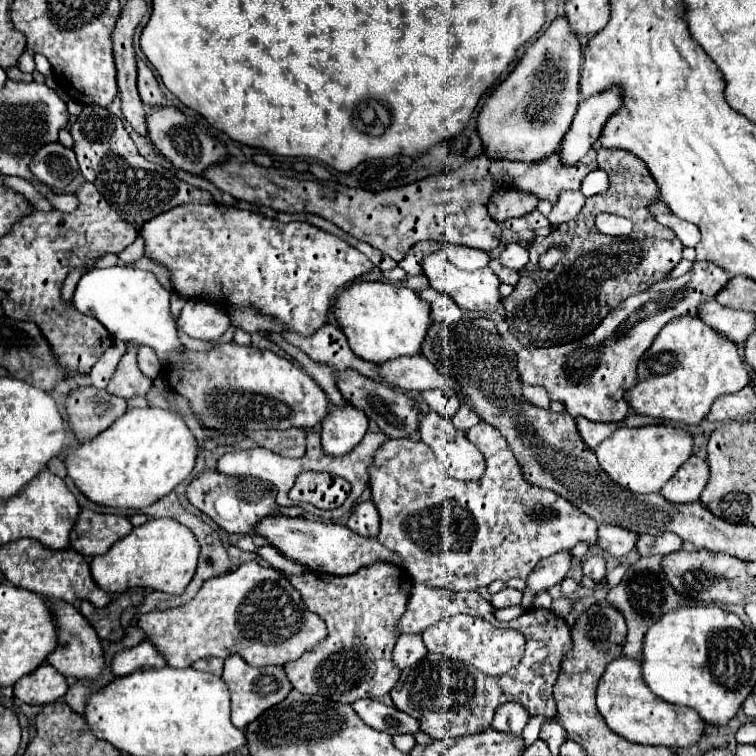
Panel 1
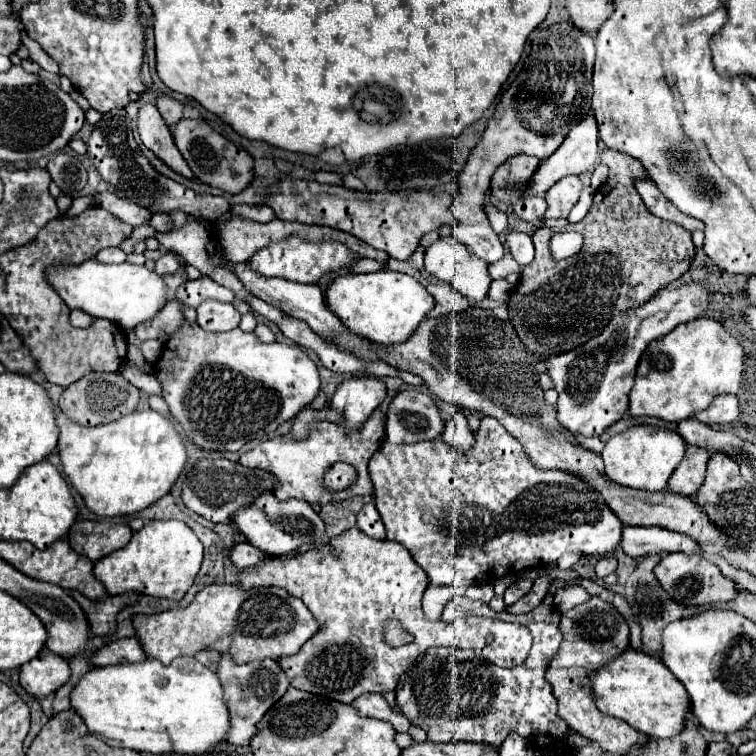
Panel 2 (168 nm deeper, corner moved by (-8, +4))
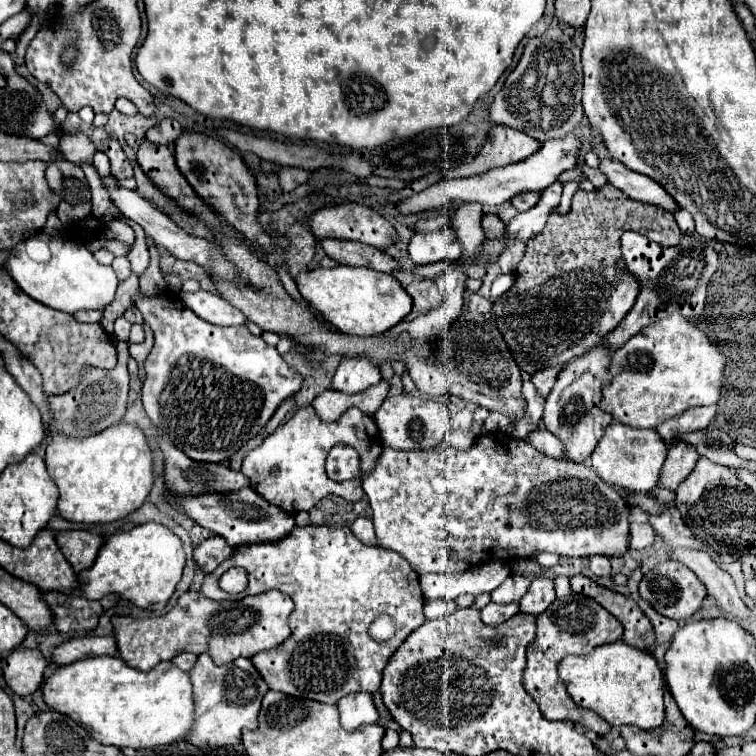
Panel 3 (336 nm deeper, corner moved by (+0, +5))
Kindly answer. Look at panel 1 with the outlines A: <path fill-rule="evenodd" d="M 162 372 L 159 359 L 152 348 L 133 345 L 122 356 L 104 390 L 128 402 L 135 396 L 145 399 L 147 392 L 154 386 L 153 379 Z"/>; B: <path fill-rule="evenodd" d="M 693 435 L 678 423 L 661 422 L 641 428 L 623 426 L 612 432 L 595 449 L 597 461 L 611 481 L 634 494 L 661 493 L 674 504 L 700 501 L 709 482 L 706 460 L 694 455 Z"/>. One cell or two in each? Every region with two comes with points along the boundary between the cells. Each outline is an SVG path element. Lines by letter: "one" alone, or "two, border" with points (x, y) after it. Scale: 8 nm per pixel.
A: two, border (138, 346), (136, 352), (138, 367), (152, 379)
B: two, border (693, 455), (665, 482), (659, 490), (660, 492)

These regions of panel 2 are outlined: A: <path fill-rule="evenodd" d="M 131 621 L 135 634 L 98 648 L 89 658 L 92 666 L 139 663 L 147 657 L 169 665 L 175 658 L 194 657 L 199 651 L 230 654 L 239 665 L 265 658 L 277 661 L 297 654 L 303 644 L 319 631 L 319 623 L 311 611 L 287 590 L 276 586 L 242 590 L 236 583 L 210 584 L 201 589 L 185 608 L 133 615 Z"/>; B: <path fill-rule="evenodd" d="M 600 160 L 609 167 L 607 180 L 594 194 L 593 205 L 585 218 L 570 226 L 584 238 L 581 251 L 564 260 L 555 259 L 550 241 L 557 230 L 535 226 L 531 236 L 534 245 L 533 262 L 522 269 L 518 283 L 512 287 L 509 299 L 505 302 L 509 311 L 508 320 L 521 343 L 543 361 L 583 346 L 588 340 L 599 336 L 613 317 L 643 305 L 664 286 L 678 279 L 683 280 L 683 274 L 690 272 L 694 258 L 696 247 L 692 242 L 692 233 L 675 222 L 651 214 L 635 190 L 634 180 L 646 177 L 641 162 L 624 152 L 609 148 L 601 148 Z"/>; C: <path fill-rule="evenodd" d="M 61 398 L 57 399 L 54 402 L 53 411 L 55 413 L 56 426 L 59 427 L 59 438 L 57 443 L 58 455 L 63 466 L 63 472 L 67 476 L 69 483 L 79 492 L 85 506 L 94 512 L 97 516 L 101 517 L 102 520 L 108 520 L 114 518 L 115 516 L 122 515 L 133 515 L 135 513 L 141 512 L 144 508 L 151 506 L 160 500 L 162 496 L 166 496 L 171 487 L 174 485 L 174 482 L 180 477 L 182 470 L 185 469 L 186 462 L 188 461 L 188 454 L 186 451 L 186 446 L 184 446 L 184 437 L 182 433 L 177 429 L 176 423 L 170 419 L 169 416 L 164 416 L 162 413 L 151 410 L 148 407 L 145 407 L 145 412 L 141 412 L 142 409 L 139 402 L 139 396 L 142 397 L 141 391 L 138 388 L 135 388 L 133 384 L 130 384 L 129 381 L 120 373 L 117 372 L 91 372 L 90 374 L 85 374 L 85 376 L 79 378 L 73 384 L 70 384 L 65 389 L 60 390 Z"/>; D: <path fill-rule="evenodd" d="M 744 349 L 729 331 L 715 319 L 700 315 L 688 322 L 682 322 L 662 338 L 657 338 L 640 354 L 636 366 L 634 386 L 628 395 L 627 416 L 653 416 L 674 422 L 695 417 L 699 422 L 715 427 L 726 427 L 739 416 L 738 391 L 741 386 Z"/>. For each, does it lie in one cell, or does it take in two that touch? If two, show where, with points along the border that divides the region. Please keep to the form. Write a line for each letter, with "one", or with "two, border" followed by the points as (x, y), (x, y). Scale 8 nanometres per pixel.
A: two, border (133, 635), (140, 645), (148, 656)
B: one
C: two, border (56, 401), (58, 407), (67, 416), (73, 421), (86, 426), (114, 421), (139, 408)
D: two, border (736, 395), (728, 393), (719, 394), (708, 406), (699, 410), (694, 416)

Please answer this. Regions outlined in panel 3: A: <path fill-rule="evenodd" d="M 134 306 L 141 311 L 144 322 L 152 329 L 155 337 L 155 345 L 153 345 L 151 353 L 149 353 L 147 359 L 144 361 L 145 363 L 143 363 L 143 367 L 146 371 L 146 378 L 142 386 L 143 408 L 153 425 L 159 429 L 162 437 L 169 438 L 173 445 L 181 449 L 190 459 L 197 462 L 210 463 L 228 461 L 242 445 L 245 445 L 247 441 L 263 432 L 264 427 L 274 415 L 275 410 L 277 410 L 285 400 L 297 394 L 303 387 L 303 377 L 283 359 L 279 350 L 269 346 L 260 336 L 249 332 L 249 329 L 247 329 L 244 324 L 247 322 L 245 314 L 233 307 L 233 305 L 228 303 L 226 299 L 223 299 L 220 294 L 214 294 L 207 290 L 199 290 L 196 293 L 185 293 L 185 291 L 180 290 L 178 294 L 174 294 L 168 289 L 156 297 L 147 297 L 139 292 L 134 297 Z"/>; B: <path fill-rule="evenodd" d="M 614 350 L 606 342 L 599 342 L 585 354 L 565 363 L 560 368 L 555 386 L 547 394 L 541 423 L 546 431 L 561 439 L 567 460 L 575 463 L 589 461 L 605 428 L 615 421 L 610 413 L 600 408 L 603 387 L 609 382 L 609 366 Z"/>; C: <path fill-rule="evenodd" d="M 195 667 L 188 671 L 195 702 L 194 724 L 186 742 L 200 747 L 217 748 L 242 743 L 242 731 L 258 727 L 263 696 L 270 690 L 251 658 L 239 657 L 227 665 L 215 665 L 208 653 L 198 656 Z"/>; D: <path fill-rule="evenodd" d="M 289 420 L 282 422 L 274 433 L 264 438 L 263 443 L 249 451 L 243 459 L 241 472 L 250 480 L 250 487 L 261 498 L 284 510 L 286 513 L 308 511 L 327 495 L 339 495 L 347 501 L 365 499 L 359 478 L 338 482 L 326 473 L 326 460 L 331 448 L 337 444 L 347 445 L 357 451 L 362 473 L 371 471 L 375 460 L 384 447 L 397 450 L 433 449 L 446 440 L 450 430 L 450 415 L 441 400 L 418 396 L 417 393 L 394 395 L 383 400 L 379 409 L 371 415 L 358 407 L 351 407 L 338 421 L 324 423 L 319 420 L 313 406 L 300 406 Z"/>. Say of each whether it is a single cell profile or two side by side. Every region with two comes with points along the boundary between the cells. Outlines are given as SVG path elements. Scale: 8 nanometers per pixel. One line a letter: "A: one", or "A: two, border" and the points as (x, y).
A: two, border (178, 294), (178, 298), (187, 307), (212, 324), (220, 326), (244, 324)
B: one
C: one
D: two, border (372, 416), (377, 427), (378, 438), (384, 446)

